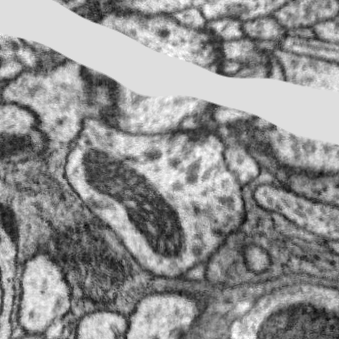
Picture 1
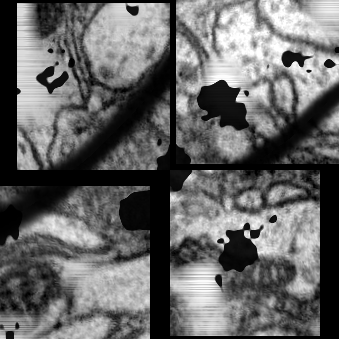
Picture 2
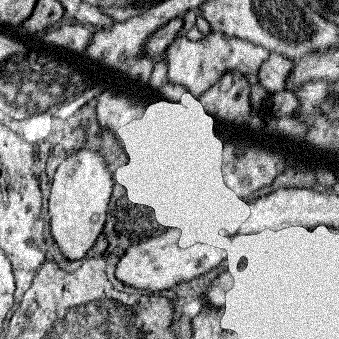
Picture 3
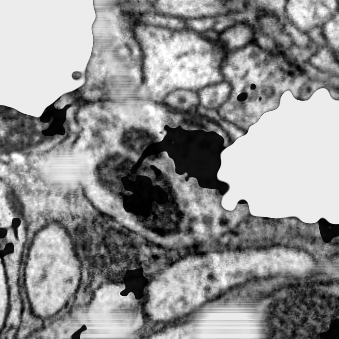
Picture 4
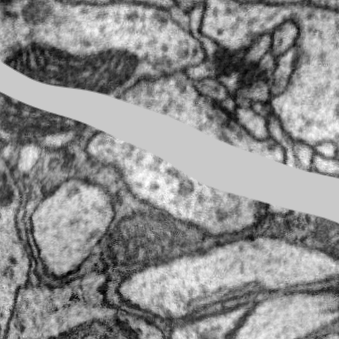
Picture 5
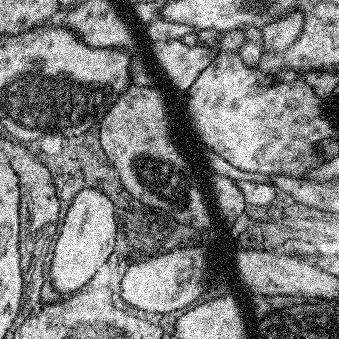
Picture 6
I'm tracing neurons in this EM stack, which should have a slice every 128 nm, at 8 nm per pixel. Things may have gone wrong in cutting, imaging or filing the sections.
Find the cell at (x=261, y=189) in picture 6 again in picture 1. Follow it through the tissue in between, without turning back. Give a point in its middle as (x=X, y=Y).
(x=237, y=158)

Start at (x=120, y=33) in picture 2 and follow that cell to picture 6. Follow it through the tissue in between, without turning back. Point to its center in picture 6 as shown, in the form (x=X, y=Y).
(x=87, y=239)

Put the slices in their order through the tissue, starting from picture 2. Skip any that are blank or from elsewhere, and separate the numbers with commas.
2, 5, 3, 6, 4, 1

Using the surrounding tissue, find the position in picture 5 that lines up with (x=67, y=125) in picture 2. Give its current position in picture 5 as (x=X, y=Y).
(x=20, y=290)

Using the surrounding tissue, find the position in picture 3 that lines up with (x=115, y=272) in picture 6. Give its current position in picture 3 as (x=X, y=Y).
(x=99, y=264)

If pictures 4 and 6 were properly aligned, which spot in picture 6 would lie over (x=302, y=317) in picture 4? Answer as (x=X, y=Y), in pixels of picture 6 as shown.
(x=283, y=326)

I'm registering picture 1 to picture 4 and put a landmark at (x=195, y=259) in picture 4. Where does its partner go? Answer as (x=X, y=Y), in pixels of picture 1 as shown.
(x=190, y=281)

